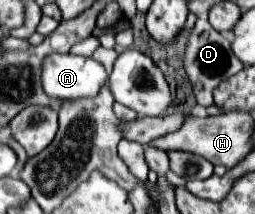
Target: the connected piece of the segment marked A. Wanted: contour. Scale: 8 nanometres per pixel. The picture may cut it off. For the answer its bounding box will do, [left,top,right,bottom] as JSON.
[42,53,108,101]

